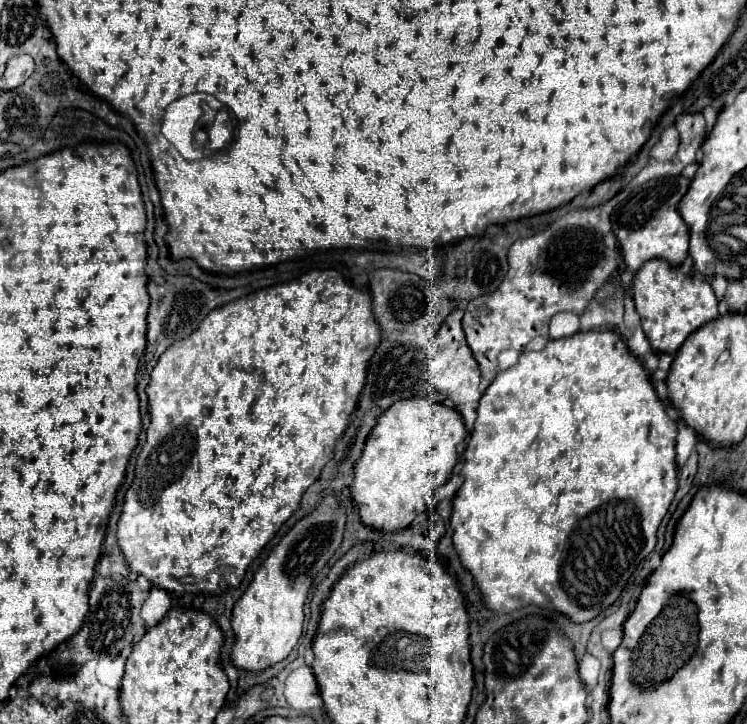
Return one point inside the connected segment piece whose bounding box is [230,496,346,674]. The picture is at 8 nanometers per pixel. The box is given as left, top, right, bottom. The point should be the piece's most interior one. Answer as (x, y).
(267, 621)

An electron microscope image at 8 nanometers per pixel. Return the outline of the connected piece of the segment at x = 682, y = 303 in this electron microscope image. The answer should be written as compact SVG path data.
M648 260L634 276L634 304L640 316L640 326L650 340L654 352L676 354L692 330L716 320L718 300L712 286L702 278L690 278L678 268L666 264L666 260Z

